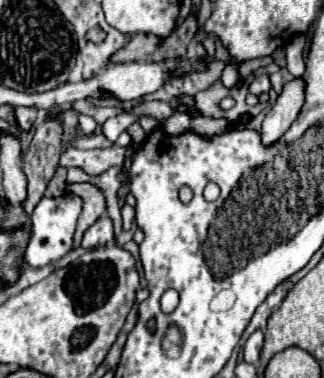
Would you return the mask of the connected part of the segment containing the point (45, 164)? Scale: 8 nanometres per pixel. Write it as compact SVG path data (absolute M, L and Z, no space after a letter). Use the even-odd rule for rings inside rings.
M45 117L37 125L31 147L23 157L21 169L27 177L27 197L21 205L27 215L31 215L33 207L43 197L43 191L59 165L59 155L63 151L61 135L63 135L61 121Z

